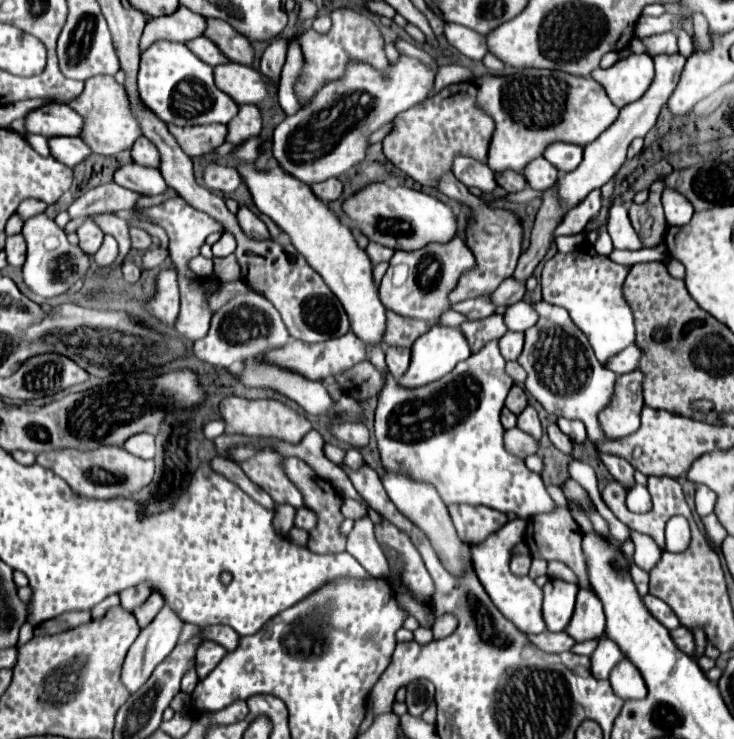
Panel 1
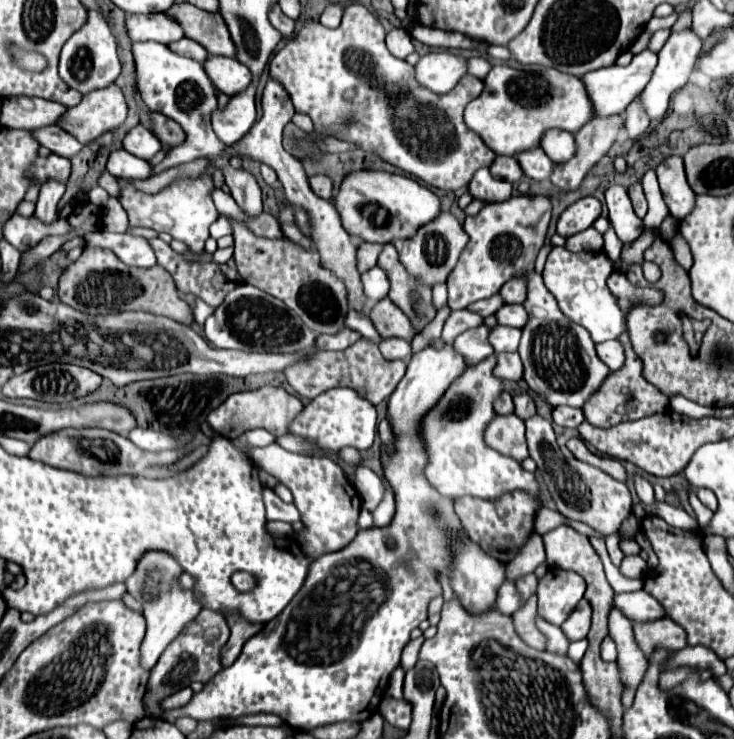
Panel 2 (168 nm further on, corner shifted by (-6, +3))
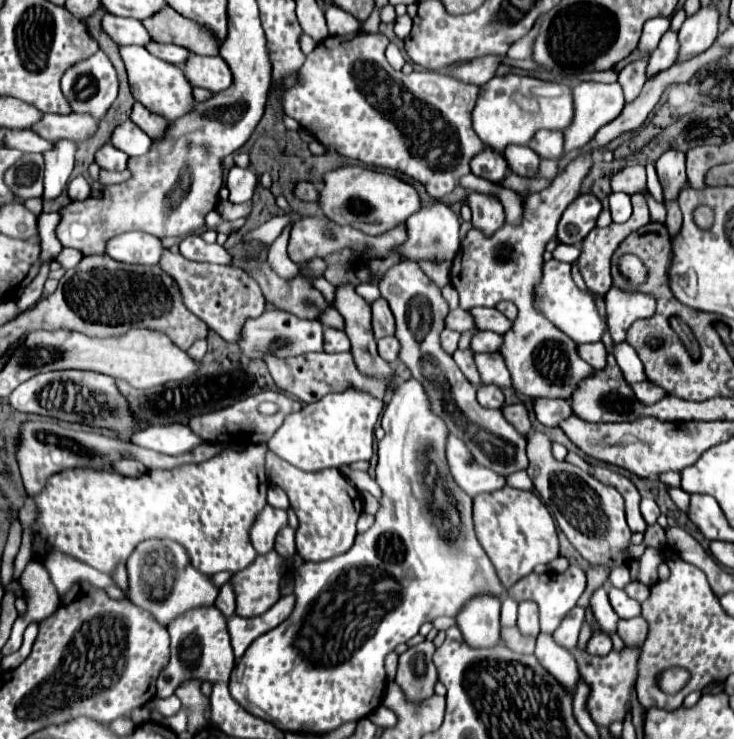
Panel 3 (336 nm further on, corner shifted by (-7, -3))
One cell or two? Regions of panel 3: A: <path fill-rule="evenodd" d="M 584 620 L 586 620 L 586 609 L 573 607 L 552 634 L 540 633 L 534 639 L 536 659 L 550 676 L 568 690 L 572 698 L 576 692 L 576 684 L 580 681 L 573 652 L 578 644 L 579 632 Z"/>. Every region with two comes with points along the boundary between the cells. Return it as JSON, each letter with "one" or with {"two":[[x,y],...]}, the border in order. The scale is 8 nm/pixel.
{"A":{"two":[[552,634],[551,637],[560,646],[566,647],[572,652]]}}

